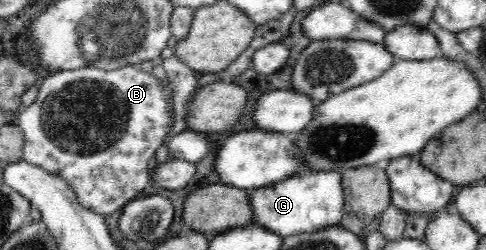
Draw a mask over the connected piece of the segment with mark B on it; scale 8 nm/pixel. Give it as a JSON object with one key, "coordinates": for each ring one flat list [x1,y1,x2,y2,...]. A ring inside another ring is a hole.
{"coordinates":[[139,64,118,70,86,66,80,70,49,72,39,85,37,100,17,114,16,124,25,138,23,160,63,178,76,192,80,206,103,216,116,212,150,186,148,162,173,126,172,86,164,86,152,73,143,72]]}

